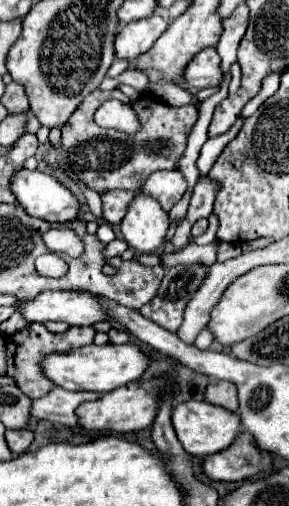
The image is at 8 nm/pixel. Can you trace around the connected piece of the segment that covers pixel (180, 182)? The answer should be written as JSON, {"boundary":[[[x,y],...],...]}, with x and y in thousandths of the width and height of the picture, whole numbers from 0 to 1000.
{"boundary":[[[609,334],[602,338],[533,338],[526,346],[512,346],[484,377],[540,393],[567,417],[588,417],[595,405],[623,397],[623,389],[637,385],[644,362],[637,362],[637,350],[623,350]]]}

